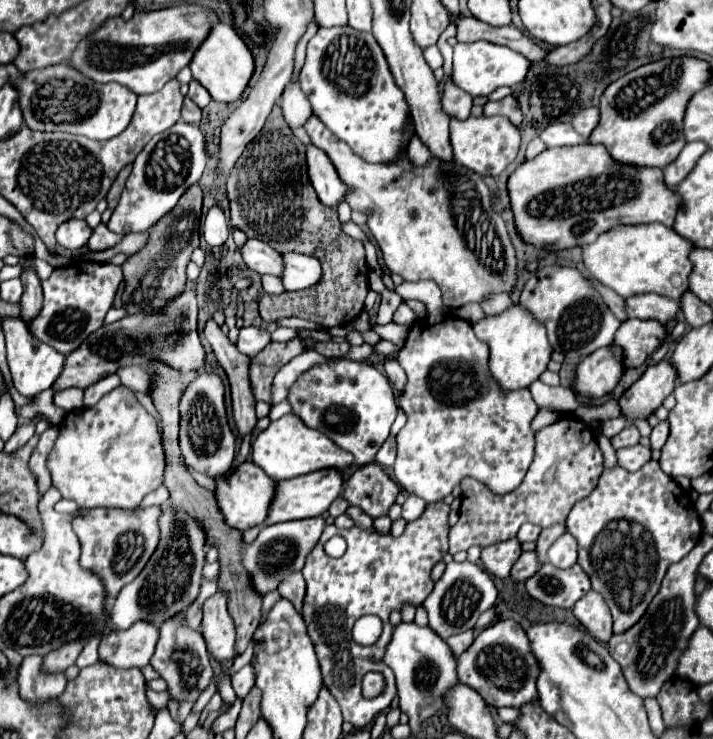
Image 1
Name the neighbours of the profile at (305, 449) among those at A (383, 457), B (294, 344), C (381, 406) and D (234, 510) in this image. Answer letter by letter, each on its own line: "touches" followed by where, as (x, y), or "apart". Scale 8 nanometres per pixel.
A: apart
B: apart
C: touches (324, 435)
D: touches (262, 469)

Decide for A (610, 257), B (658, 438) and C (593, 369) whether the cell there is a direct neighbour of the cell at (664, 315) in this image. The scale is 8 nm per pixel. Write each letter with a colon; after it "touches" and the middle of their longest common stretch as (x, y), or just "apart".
A: touches (652, 293)
B: apart
C: apart

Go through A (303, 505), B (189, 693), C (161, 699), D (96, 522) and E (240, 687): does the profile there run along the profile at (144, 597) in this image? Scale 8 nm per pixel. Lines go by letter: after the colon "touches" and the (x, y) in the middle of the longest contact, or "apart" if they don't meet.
A: apart
B: touches (170, 618)
C: apart
D: touches (148, 558)
E: apart

